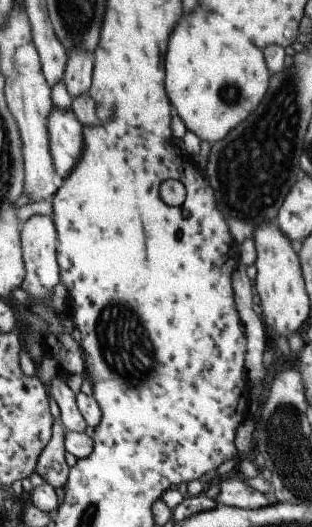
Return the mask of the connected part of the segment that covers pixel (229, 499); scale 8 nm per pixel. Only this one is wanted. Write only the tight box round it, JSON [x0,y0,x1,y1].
[214,475,269,510]

